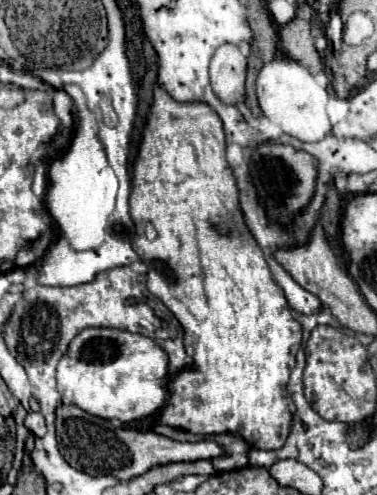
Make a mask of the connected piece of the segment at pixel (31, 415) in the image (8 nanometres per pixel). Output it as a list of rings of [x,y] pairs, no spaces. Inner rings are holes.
[[[28,412],[24,426],[34,434],[34,436],[44,436],[46,434],[46,424],[44,424],[44,416],[40,412]]]

